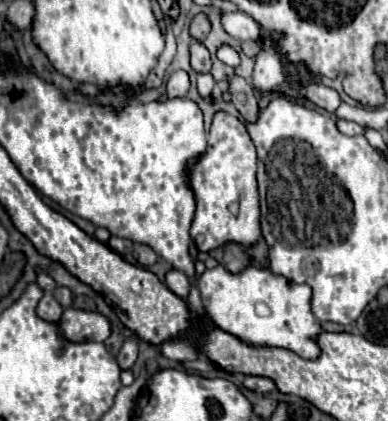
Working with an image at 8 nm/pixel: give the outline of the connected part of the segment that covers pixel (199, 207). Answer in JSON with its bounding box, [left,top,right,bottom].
[190,113,260,251]

